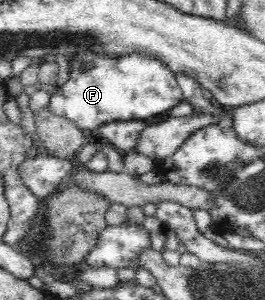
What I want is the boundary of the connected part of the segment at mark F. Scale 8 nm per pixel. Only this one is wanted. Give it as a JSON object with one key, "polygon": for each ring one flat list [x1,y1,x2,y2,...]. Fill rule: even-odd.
{"polygon":[[83,51,69,62,69,79,51,96,48,108,55,115,74,121,82,130,97,129,110,121,163,115,184,100,176,75,150,55,131,53,115,57],[83,63,91,63,91,68,83,70]]}

